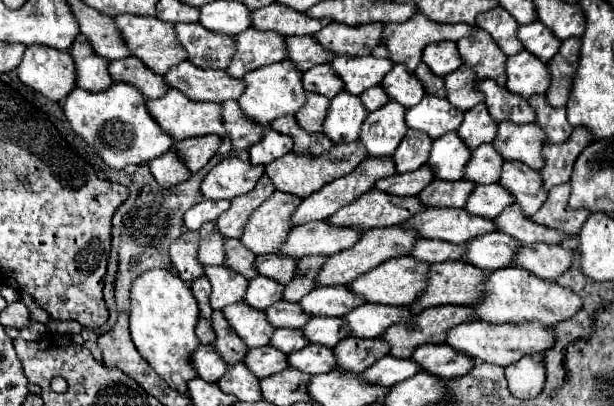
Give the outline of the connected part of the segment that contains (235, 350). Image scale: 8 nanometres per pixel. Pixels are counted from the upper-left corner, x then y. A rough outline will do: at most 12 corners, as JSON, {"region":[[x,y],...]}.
{"region":[[220,310],[212,312],[214,350],[228,366],[242,362],[248,348],[234,336]]}

